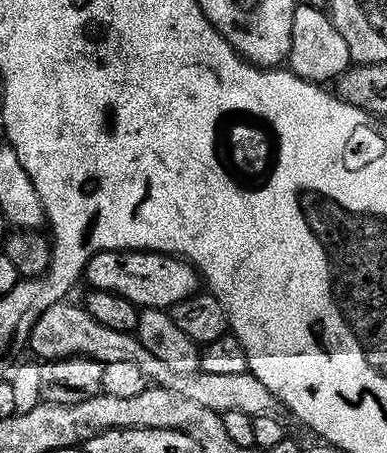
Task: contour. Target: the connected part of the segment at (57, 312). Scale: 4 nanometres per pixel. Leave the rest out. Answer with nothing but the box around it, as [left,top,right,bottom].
[30,301,277,419]

